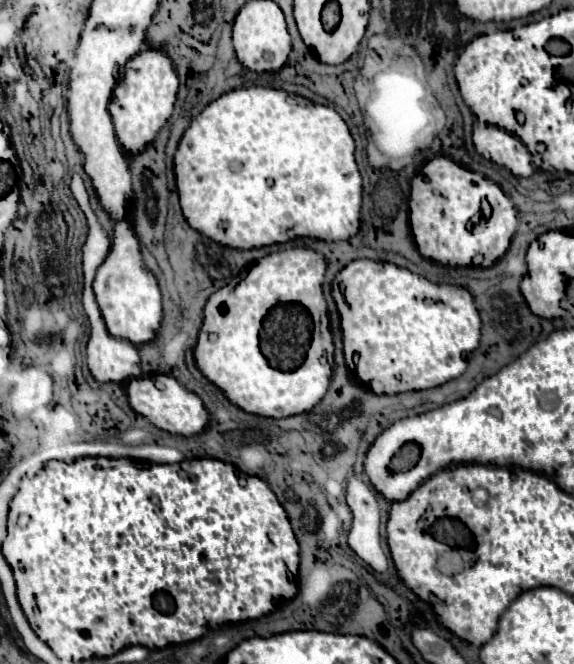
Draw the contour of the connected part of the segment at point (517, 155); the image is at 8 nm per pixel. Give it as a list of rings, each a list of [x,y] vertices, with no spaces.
[[[478,126],[474,130],[474,146],[484,158],[506,166],[514,176],[528,178],[532,168],[532,158],[528,148],[512,132],[498,126]]]

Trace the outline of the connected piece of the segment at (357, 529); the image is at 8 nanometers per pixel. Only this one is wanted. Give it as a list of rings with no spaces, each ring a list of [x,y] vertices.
[[[350,478],[346,500],[354,514],[348,534],[350,548],[376,572],[384,572],[388,560],[380,546],[380,506],[374,494],[362,480]]]

